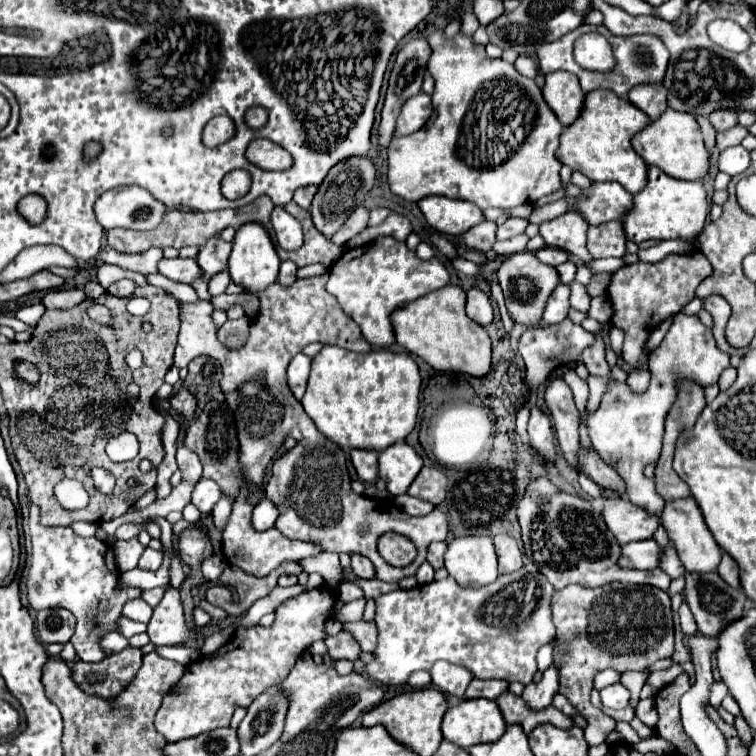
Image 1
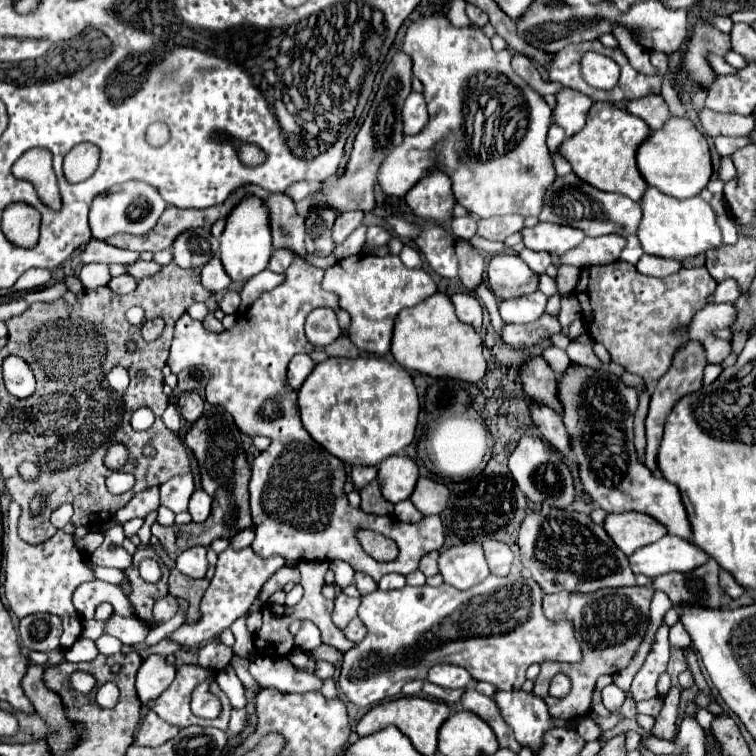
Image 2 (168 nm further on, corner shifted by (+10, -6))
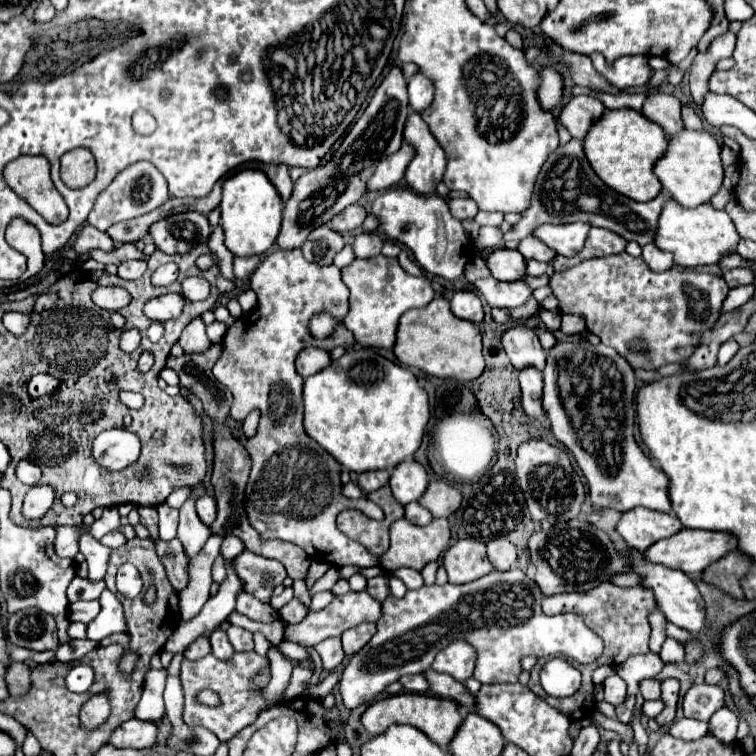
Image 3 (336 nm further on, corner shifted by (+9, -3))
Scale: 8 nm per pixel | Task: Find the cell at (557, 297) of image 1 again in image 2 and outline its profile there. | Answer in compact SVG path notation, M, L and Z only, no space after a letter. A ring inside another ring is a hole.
M538 290L534 294L522 296L518 300L508 300L500 304L500 316L506 324L530 324L538 320L546 310L548 298Z

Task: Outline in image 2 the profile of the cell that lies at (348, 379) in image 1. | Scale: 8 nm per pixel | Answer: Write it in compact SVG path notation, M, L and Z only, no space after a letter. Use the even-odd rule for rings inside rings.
M358 356L358 358L328 358L316 364L314 370L304 380L302 388L298 390L298 408L302 424L308 430L308 434L332 456L340 458L348 466L354 464L378 466L384 458L398 454L412 442L420 402L412 376L408 374L406 368L398 368L374 356Z

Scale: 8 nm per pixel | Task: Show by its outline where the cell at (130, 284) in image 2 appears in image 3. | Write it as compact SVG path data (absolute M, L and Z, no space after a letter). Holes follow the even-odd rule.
M133 259L133 261L121 263L117 275L119 275L121 279L139 279L139 277L145 273L145 269L147 269L147 259L145 259L145 261Z

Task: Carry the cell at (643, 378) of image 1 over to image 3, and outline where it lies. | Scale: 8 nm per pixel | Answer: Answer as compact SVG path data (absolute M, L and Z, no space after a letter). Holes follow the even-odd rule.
M559 341L547 351L543 383L543 409L549 419L549 429L553 437L573 453L579 469L587 477L587 483L591 485L593 505L611 507L623 513L641 505L653 511L669 513L669 479L665 477L665 473L661 473L661 469L653 467L653 463L635 441L635 375L631 365L613 347L607 347L603 343L595 347L589 341ZM559 383L567 383L569 393L561 393Z

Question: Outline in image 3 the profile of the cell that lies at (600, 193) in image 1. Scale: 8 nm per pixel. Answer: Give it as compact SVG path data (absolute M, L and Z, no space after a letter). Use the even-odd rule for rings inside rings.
M571 139L565 145L559 145L553 153L549 153L549 161L545 161L537 185L533 189L533 197L529 203L529 209L521 213L521 219L503 235L503 241L521 241L531 235L533 229L537 229L543 223L575 223L585 221L593 227L609 229L617 235L621 235L627 241L635 241L641 247L655 241L657 235L657 221L661 215L661 209L667 201L667 191L661 191L653 201L639 203L633 201L611 187L607 187L597 173L591 169L585 153L583 153L583 141Z

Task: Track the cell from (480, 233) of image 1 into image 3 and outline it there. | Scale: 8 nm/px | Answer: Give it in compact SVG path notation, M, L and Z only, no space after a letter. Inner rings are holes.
M455 197L455 199L449 199L449 209L453 213L453 217L457 219L473 219L477 215L477 203L471 199L471 197Z

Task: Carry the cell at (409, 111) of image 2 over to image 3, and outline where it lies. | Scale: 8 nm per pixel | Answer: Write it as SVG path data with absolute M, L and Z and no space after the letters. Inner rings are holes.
M415 73L409 81L407 81L407 91L409 91L409 105L413 111L425 111L431 101L433 101L433 81L429 81L429 77L425 77L423 73Z

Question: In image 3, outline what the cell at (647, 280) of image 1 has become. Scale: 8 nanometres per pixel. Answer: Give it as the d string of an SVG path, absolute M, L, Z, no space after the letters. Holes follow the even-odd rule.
M629 253L607 255L583 261L571 269L553 273L549 287L559 301L559 311L583 315L587 329L601 337L601 343L617 349L621 357L629 361L633 369L659 369L667 363L687 361L697 347L697 341L705 331L713 329L715 321L721 315L721 305L729 293L729 287L723 277L695 273L695 271L677 271L669 269L655 273L647 267L643 257L631 257Z

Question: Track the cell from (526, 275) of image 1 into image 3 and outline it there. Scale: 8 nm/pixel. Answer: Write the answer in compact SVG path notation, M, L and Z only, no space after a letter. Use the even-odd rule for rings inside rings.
M493 249L487 255L487 267L491 275L499 281L517 281L525 275L525 257L511 249Z

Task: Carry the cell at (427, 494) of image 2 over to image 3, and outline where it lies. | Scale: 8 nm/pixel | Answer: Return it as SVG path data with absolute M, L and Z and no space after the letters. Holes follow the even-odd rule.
M431 481L419 503L427 507L433 517L449 517L459 509L461 493L445 481Z

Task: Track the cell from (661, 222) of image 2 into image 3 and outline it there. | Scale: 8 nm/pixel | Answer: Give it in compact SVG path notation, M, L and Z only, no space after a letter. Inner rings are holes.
M669 199L659 217L659 231L655 237L655 245L663 251L673 253L677 265L699 267L699 265L717 265L725 255L735 253L739 239L741 237L725 211L713 209L709 203L703 203L695 209L687 209L677 201Z

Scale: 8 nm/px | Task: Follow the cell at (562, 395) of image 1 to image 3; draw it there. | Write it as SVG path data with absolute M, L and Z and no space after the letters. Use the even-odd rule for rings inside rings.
M523 323L511 325L501 335L501 343L503 343L503 349L505 349L507 357L511 359L511 363L517 369L523 369L527 365L535 365L537 369L545 367L547 353L539 343L537 333L529 327L525 327Z

